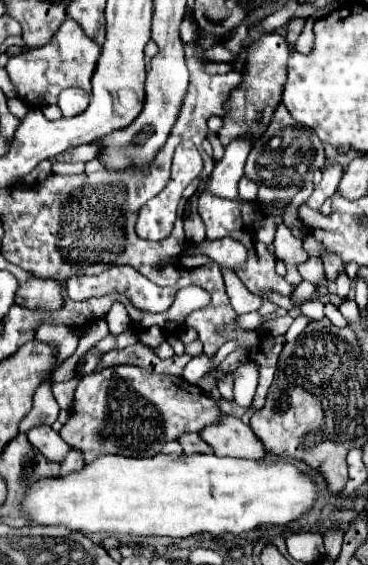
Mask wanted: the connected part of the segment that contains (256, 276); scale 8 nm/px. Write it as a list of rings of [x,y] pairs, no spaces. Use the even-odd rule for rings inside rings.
[[[244,231],[240,242],[247,248],[248,259],[246,264],[238,266],[234,272],[244,286],[256,296],[262,296],[262,290],[276,290],[284,296],[290,296],[296,287],[290,290],[290,284],[276,274],[275,256],[268,251],[267,246],[248,231]]]

